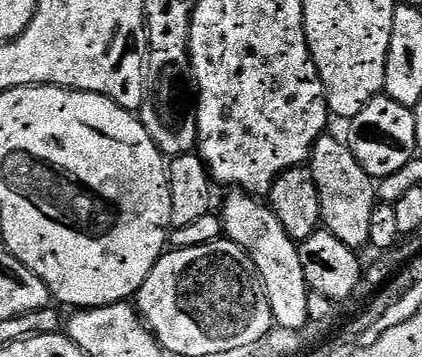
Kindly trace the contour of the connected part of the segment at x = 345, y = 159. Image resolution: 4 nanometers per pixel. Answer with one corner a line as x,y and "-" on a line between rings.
332,134
321,136
312,148
310,171
320,195
320,219
327,231
353,250
365,247
370,238
370,214
376,209
378,197
372,177
358,166
354,154
343,139
335,140

